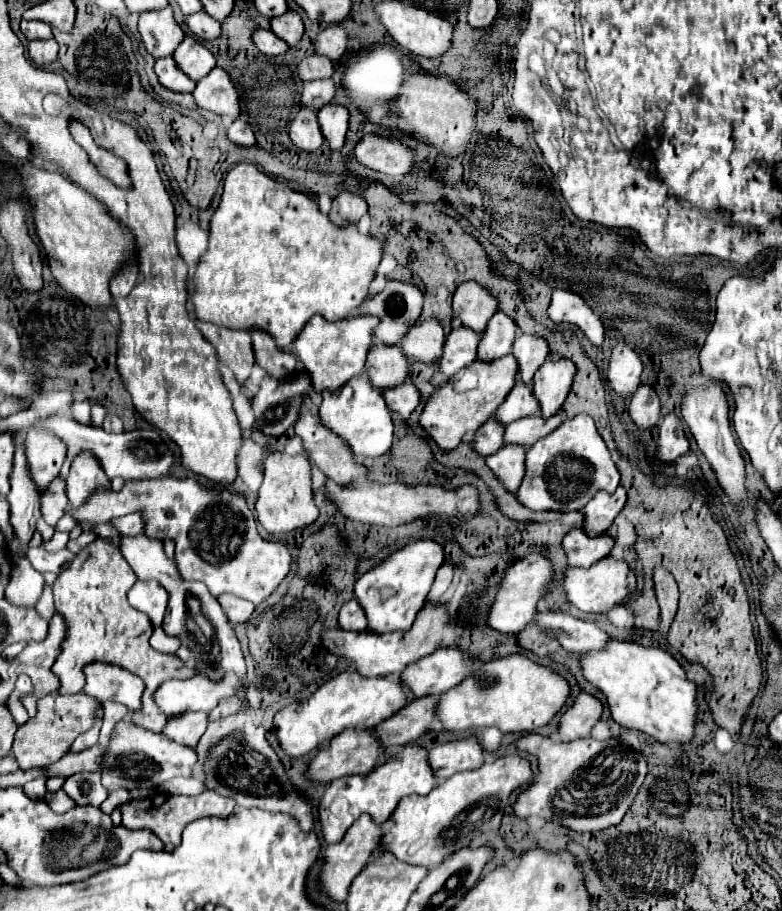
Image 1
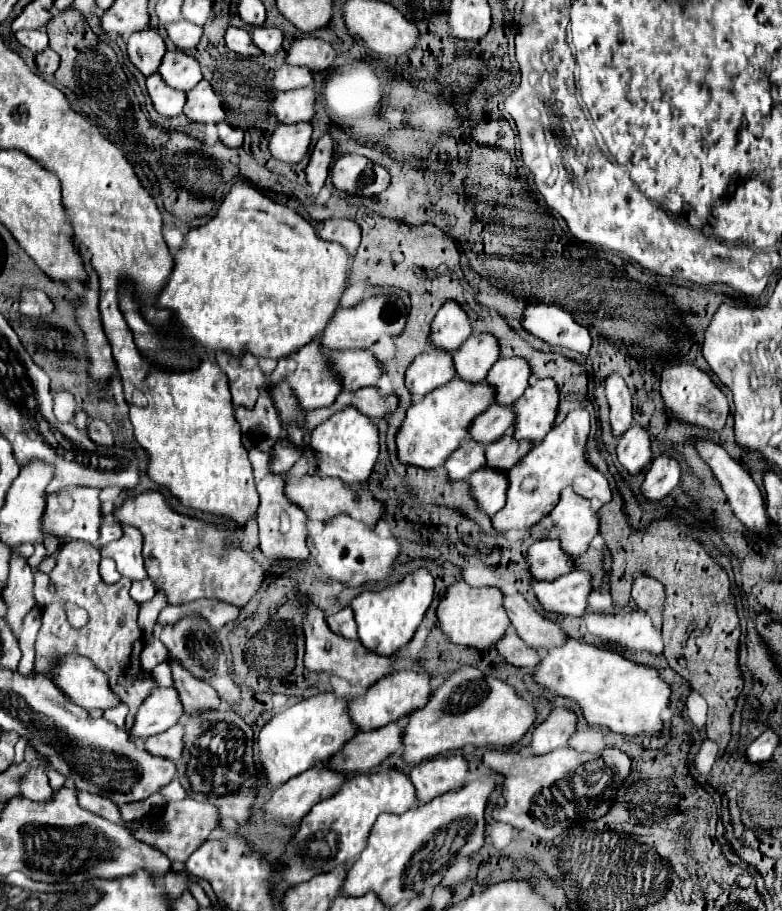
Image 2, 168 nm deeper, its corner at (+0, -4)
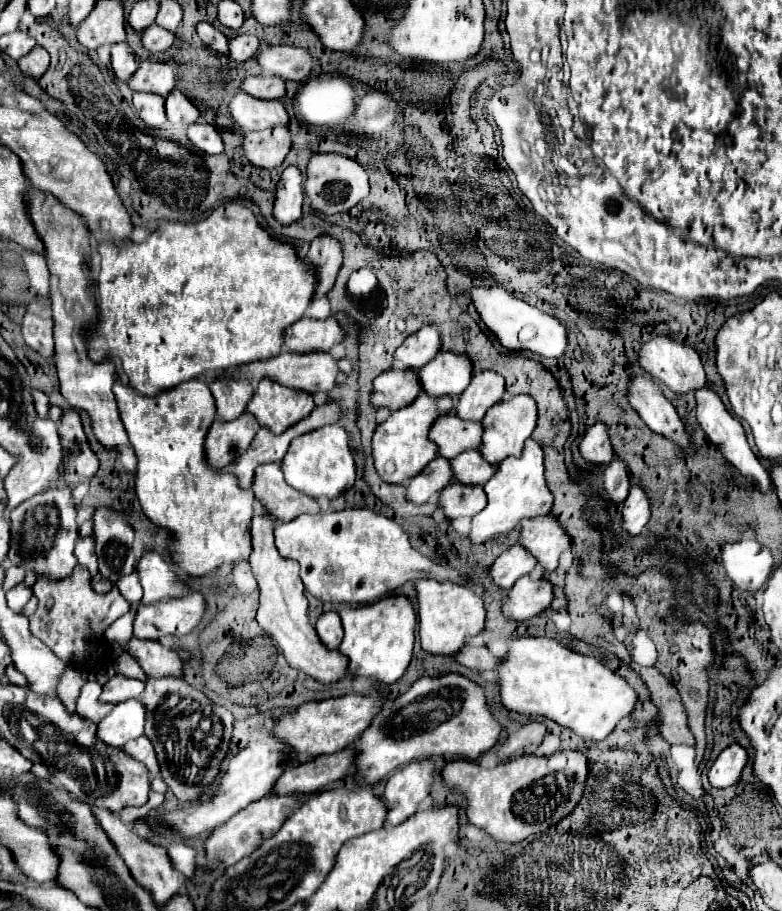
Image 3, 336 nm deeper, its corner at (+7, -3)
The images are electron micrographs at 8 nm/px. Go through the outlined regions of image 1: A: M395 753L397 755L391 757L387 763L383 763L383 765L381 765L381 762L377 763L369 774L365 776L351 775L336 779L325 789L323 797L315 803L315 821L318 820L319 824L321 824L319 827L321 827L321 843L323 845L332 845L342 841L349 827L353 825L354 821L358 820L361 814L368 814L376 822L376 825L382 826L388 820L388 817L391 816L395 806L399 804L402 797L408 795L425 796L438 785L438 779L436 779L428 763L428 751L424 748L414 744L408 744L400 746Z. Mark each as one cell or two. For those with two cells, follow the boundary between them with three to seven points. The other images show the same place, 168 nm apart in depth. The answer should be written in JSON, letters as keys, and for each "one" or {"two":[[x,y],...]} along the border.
{"A":"one"}

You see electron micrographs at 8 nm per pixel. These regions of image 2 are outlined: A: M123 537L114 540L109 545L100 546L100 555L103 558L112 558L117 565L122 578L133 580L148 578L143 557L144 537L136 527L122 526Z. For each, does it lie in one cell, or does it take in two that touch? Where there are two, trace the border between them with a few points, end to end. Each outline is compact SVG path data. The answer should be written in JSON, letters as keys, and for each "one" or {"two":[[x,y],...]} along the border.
{"A":"one"}

